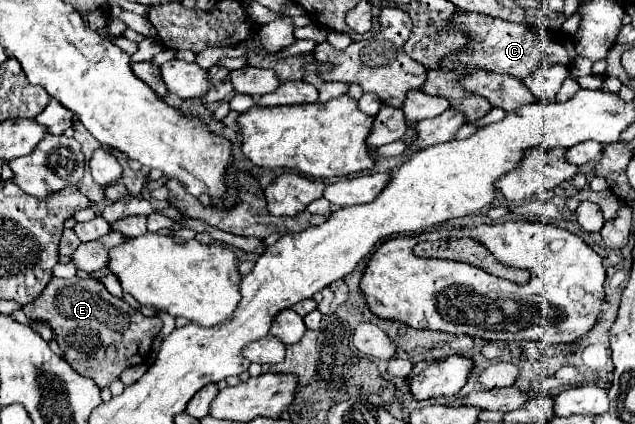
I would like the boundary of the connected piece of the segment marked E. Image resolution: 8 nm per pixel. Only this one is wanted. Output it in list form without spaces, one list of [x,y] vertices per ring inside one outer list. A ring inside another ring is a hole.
[[[54,277],[42,295],[24,305],[22,311],[28,319],[48,321],[68,365],[80,375],[90,377],[100,389],[118,379],[126,367],[142,363],[150,353],[152,339],[162,327],[158,317],[144,317],[124,299],[110,295],[96,279]]]

